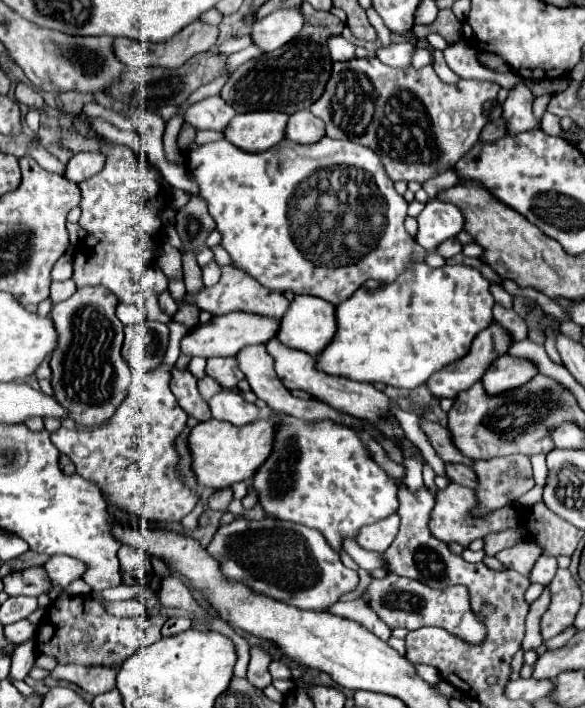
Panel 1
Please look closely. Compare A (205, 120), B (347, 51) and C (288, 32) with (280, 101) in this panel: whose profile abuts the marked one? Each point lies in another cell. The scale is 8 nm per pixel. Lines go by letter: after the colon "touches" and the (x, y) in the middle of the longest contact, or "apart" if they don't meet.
A: touches (228, 103)
B: touches (328, 47)
C: touches (291, 38)

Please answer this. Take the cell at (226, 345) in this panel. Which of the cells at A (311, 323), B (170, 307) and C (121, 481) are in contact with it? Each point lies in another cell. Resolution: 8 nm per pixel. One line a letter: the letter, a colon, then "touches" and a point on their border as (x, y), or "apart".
A: touches (279, 327)
B: apart
C: touches (180, 342)

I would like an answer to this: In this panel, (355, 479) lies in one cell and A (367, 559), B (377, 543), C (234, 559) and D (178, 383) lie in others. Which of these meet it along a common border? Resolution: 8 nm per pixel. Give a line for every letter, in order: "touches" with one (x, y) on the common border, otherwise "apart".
A: touches (343, 538)
B: touches (371, 524)
C: touches (309, 527)
D: touches (210, 409)

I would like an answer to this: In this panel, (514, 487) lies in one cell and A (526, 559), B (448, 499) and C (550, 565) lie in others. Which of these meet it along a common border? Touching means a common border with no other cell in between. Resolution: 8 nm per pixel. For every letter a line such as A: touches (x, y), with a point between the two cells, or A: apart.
A: apart
B: touches (476, 505)
C: apart

